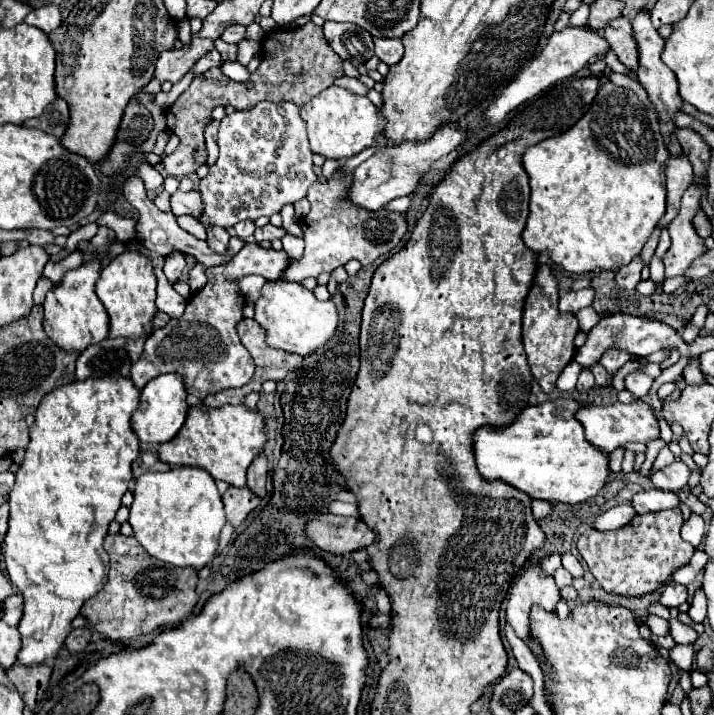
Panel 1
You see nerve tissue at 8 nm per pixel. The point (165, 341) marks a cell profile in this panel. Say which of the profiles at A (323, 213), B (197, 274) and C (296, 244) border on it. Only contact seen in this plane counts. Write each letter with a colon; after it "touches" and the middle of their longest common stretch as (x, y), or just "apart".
A: touches (283, 270)
B: touches (206, 281)
C: touches (287, 253)

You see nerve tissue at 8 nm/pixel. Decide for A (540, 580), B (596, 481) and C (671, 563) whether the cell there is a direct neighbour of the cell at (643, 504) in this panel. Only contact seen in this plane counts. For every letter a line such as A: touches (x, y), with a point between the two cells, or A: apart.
A: apart
B: apart
C: touches (658, 511)

